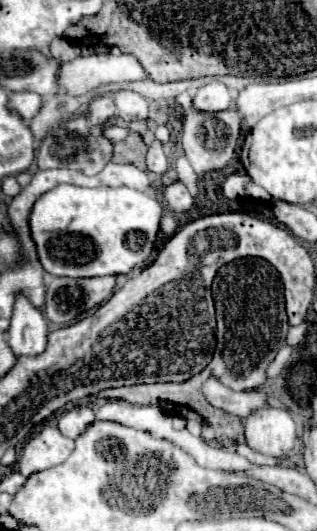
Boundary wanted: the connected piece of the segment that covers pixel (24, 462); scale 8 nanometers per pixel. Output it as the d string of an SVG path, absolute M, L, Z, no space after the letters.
M44 426L43 429L28 439L22 447L22 455L18 459L18 469L24 476L32 476L40 470L52 468L60 462L64 462L74 450L74 441L61 434L57 427Z

